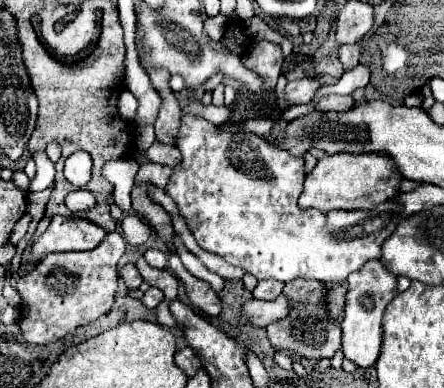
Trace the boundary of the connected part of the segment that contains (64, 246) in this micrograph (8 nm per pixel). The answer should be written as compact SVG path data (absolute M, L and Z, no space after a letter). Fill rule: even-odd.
M52 217L46 233L34 241L32 251L28 255L28 263L40 263L42 257L50 253L62 253L62 251L88 251L94 249L102 239L106 231L86 219L78 217Z

